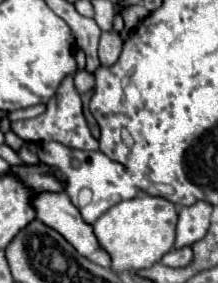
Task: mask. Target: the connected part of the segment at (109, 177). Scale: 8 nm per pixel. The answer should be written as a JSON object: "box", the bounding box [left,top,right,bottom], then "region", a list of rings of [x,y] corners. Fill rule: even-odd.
{"box":[39,142,139,224],"region":[[[43,142],[39,144],[39,160],[49,164],[49,166],[55,166],[57,170],[63,172],[65,180],[67,180],[67,194],[71,198],[71,202],[75,206],[79,206],[81,210],[81,216],[93,224],[107,208],[111,208],[113,204],[121,202],[121,200],[129,200],[129,198],[135,198],[139,188],[135,188],[135,184],[129,180],[127,176],[127,170],[123,164],[111,160],[109,156],[105,156],[101,150],[95,150],[95,152],[87,152],[87,150],[75,150],[75,148],[67,148],[59,142]],[[87,188],[91,190],[91,202],[81,206],[79,204],[79,192]]]}

